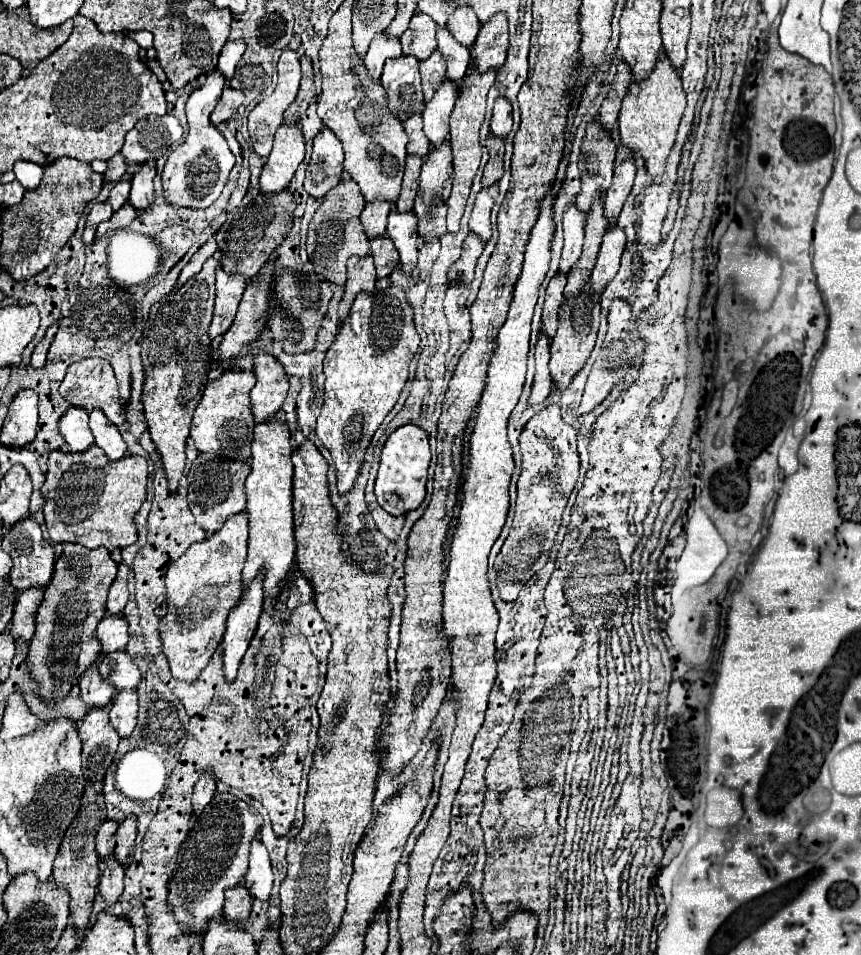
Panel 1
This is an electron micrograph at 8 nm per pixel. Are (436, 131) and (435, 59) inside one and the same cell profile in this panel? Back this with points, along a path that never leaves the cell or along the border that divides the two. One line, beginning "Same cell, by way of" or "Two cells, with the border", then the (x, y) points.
Two cells, with the border (425, 103), (432, 100), (436, 90), (446, 79)

